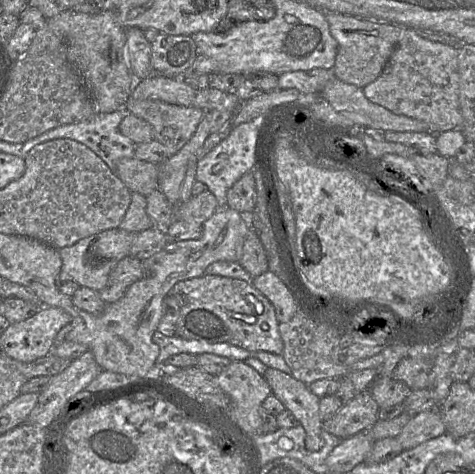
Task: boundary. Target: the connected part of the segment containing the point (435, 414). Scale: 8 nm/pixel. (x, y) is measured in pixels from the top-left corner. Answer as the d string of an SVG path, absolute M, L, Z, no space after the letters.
M432 409L412 416L396 438L403 450L409 450L445 433L446 428L438 409Z

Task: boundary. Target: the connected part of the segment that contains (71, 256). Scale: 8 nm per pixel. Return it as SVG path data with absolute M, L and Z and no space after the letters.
M112 228L81 239L71 246L57 249L62 259L59 279L72 280L79 287L101 291L106 286L109 274L114 266L129 255L135 234L119 228Z

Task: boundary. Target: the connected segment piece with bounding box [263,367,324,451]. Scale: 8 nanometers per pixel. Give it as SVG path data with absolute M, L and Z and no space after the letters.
M268 367L263 376L270 385L272 393L305 429L306 449L319 451L324 446L323 422L319 414L320 398L311 392L306 383L278 369Z

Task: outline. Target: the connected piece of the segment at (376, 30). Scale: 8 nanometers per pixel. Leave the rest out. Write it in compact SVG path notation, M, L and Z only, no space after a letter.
M325 13L330 33L338 43L333 73L339 80L363 89L380 76L405 28L359 20L346 14Z

